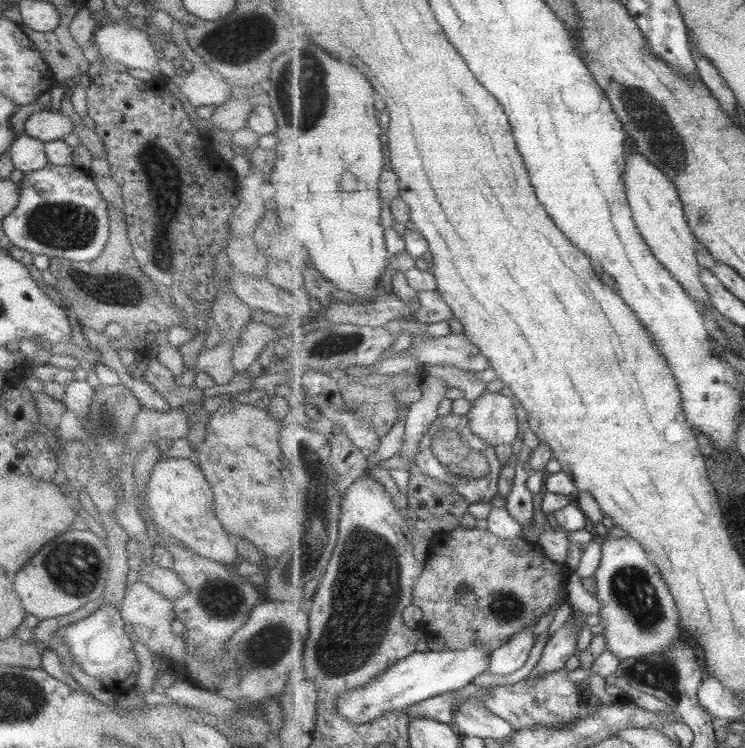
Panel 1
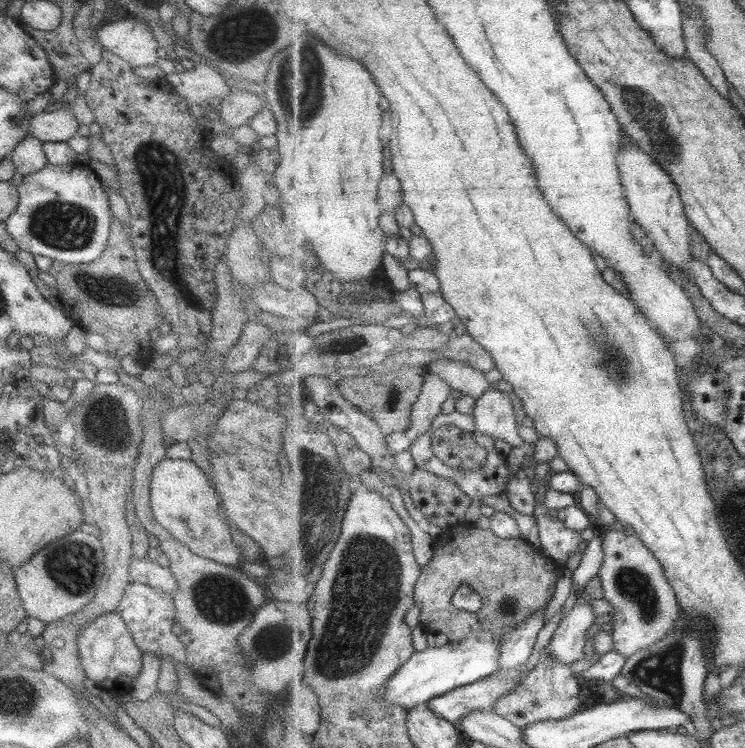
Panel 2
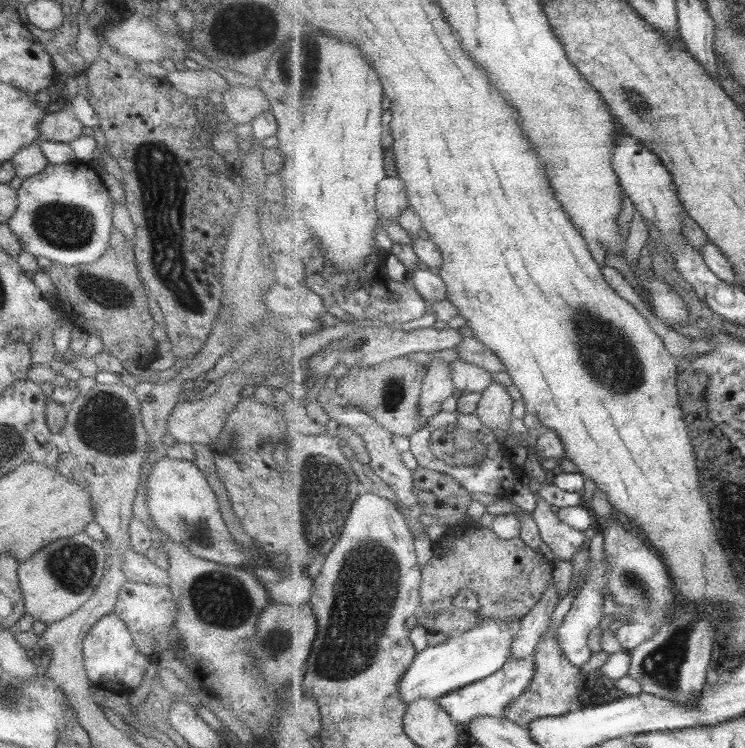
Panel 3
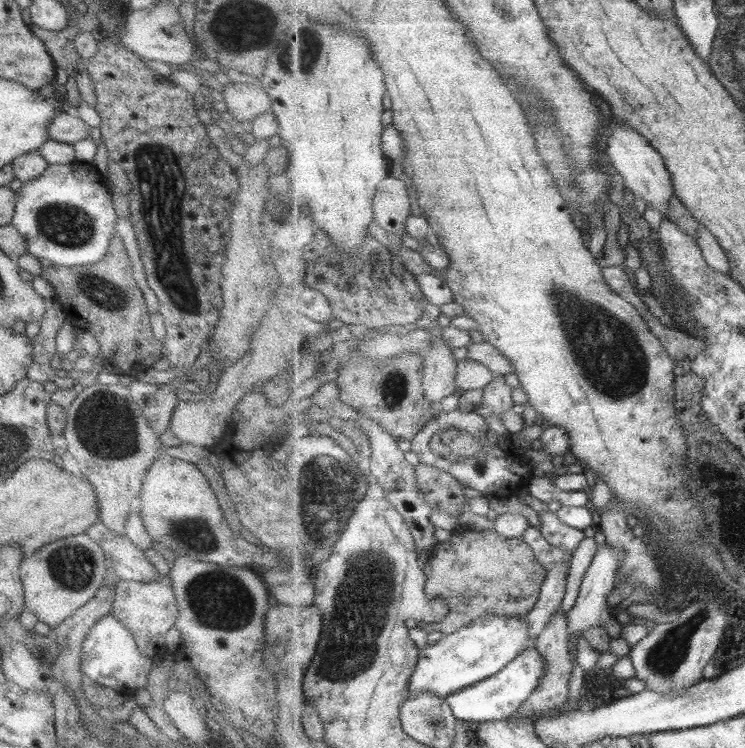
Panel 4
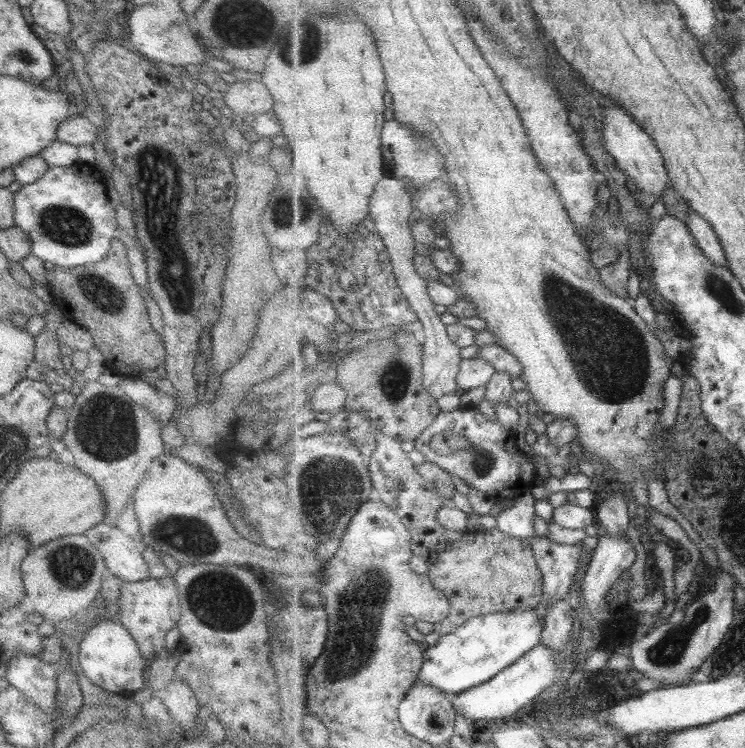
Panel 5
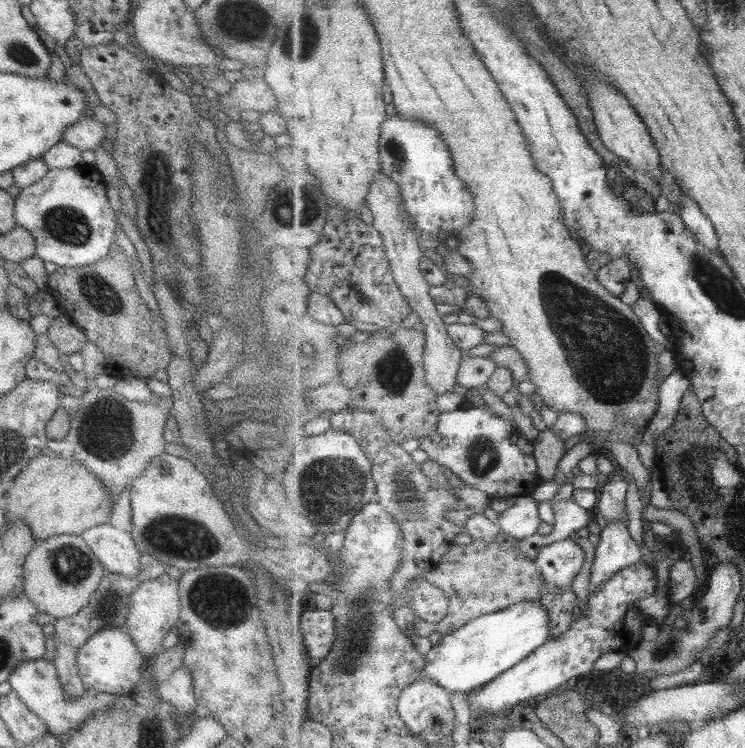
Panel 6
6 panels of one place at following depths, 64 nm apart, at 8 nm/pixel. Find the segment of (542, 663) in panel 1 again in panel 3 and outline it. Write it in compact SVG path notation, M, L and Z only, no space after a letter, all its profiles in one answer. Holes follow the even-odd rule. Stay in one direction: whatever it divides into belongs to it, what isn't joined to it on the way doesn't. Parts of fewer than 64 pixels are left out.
M606 554L602 560L591 572L588 574L588 579L584 584L583 589L576 596L570 611L566 614L562 625L557 629L559 635L559 646L562 646L562 651L567 655L567 659L575 667L581 668L589 658L591 658L591 648L587 644L589 632L593 628L602 628L603 625L609 620L605 615L605 598L603 598L603 590L608 588L608 562L606 562Z

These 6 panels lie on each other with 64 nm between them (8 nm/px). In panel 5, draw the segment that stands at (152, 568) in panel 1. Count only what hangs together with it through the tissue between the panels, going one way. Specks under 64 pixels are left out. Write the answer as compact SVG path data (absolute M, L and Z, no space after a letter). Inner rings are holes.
M101 521L83 535L103 557L107 572L115 575L118 581L133 582L150 578L141 547L116 526Z

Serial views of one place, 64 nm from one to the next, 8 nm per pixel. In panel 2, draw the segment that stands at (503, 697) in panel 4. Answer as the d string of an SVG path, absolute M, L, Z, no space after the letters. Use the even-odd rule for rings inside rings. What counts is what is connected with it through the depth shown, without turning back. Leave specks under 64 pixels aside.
M525 667L513 671L498 671L488 680L479 680L434 698L428 702L428 706L441 718L458 725L472 710L494 711L494 704L525 680L529 672L524 670Z

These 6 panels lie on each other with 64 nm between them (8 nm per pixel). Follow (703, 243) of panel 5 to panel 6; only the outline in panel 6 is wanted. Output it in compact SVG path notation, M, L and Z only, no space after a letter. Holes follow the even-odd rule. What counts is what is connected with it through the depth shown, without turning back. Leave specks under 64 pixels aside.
M682 196L679 211L682 219L686 222L687 228L697 235L703 243L706 243L706 246L710 247L711 251L721 254L719 237L715 232L715 228L713 228L713 222L705 216L705 213L695 203L695 200L691 199L691 197Z

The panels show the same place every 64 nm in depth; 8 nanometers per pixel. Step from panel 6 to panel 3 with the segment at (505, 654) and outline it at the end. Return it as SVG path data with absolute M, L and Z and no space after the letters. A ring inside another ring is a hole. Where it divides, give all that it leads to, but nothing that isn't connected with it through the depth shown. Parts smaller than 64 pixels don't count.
M496 621L479 623L479 626L463 635L449 637L442 644L419 651L415 656L415 662L411 664L407 674L403 674L403 680L399 681L399 692L403 702L409 705L422 698L438 700L454 690L483 681L502 670L511 658L510 650L517 634L517 625L518 623L507 625Z

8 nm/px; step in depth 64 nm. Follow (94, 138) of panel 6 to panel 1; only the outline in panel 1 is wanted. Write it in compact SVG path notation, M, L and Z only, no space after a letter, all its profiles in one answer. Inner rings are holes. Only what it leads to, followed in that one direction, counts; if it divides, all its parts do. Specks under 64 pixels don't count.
M35 110L27 116L24 133L45 144L53 140L61 140L67 133L73 132L73 124L68 118L53 110Z

